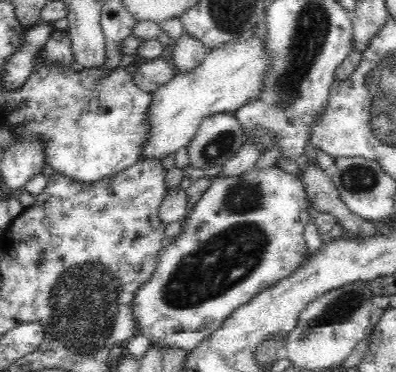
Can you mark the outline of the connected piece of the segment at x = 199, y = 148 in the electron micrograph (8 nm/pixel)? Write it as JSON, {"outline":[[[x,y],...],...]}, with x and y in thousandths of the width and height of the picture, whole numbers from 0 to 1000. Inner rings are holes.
{"outline":[[[591,306],[518,315],[470,392],[477,446],[503,454],[558,449],[614,390],[616,352]]]}

